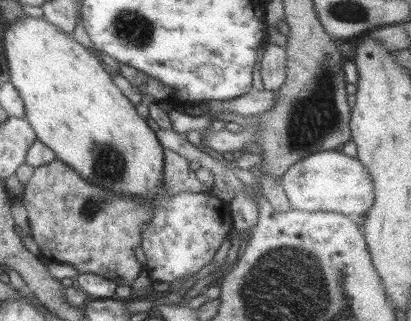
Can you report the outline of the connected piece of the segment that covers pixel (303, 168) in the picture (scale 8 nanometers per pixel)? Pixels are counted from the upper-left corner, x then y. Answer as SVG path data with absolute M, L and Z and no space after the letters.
M340 149L327 150L309 154L294 164L281 179L293 210L341 213L358 218L374 204L373 178L358 157L350 157Z

